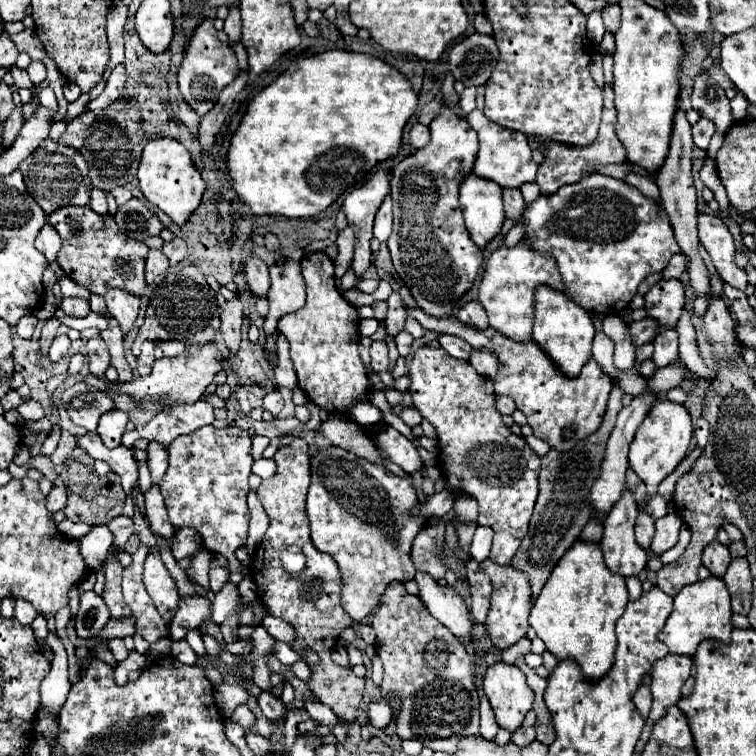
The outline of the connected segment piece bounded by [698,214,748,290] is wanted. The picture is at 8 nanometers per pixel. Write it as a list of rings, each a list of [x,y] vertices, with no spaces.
[[[698,214],[698,236],[722,280],[738,290],[744,290],[748,280],[746,272],[734,264],[736,248],[728,226],[714,214]]]

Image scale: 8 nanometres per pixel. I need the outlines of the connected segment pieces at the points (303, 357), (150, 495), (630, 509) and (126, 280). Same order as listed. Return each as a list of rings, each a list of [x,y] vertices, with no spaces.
[[[310,252],[302,258],[300,262],[300,270],[306,282],[306,306],[298,312],[286,314],[278,320],[278,330],[288,338],[290,344],[290,358],[294,362],[294,370],[298,374],[298,386],[304,390],[304,394],[324,412],[330,414],[340,414],[350,418],[350,412],[356,404],[362,402],[362,396],[368,394],[370,386],[368,386],[368,372],[358,356],[358,324],[360,324],[360,316],[358,310],[344,300],[344,296],[338,292],[336,288],[336,278],[334,278],[334,262],[328,258],[326,252]]]
[[[152,486],[146,492],[144,498],[146,498],[146,518],[150,522],[150,528],[160,538],[164,538],[166,542],[172,544],[176,530],[172,528],[172,522],[168,520],[168,514],[166,514],[166,508],[164,508],[164,500],[162,500],[162,494],[160,494],[160,488],[158,486]]]
[[[626,488],[624,496],[612,506],[612,512],[604,522],[604,536],[600,540],[604,560],[612,572],[622,576],[638,576],[648,562],[646,550],[642,550],[634,538],[636,516],[634,490]]]
[[[66,206],[58,208],[48,216],[48,222],[56,228],[56,232],[62,238],[62,250],[58,252],[56,262],[68,274],[76,284],[88,288],[92,294],[104,296],[104,292],[120,288],[126,290],[134,296],[142,296],[146,290],[146,280],[144,280],[144,264],[146,264],[146,254],[148,246],[138,240],[130,240],[124,236],[114,218],[104,214],[96,214],[88,206]]]

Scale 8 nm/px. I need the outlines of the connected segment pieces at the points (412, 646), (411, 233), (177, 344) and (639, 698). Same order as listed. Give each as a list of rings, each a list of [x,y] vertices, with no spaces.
[[[392,582],[382,594],[380,608],[372,618],[372,626],[376,630],[376,652],[384,664],[384,682],[380,690],[388,698],[400,698],[396,734],[400,740],[420,740],[432,750],[454,754],[462,736],[476,736],[480,730],[480,702],[472,678],[472,658],[466,652],[466,646],[460,644],[460,640],[456,640],[446,626],[434,620],[422,600],[408,594],[400,582]]]
[[[442,102],[440,114],[430,122],[432,140],[428,146],[416,150],[414,154],[406,156],[394,170],[392,170],[392,200],[394,200],[394,232],[388,238],[388,250],[392,254],[394,268],[404,284],[414,294],[418,306],[436,318],[448,316],[454,302],[472,286],[478,268],[482,266],[482,250],[472,242],[470,232],[464,224],[462,210],[458,206],[458,186],[464,176],[472,170],[478,152],[478,136],[476,130],[468,124],[466,118],[458,116],[452,106]]]
[[[177,340],[161,341],[158,346],[161,348],[165,357],[175,357],[187,351],[186,345]]]
[[[644,684],[644,688],[638,688],[634,698],[632,698],[632,702],[636,704],[638,712],[646,718],[648,712],[650,712],[650,704],[652,704],[652,692],[650,692],[650,688],[646,684]]]

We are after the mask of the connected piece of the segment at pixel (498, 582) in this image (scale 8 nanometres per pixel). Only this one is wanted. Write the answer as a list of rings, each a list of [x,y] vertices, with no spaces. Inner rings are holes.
[[[490,560],[480,562],[480,570],[488,574],[488,578],[492,580],[494,592],[492,592],[492,602],[490,602],[490,612],[488,612],[488,620],[486,620],[486,630],[490,634],[490,640],[496,648],[504,650],[512,644],[516,644],[522,636],[526,636],[530,624],[528,624],[528,616],[532,610],[532,588],[528,584],[528,576],[524,576],[524,572],[516,572],[516,568],[508,566],[494,566]]]

